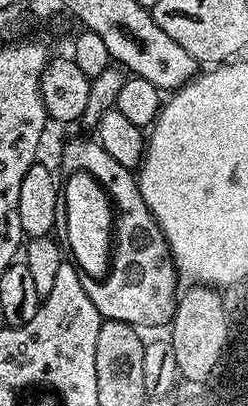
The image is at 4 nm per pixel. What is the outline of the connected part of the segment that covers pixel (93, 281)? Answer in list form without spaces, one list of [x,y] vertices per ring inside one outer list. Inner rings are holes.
[[[92,137],[69,139],[63,146],[63,166],[67,172],[80,170],[95,177],[114,209],[110,266],[103,278],[84,277],[89,300],[97,304],[97,312],[104,320],[127,322],[136,328],[170,327],[181,294],[181,275],[175,268],[167,238],[141,196],[132,167],[113,160],[113,156],[109,156],[102,144]]]

